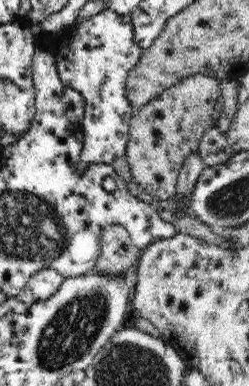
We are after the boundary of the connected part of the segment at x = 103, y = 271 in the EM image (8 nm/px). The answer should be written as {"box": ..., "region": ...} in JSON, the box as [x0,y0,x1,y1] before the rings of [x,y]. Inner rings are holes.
{"box":[88,225,142,288],"region":[[[109,225],[101,234],[100,246],[96,264],[88,273],[108,278],[121,276],[133,288],[142,249],[136,247],[128,231],[121,225]]]}

